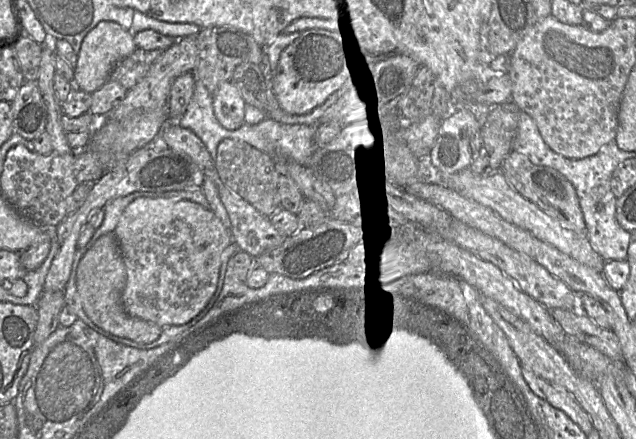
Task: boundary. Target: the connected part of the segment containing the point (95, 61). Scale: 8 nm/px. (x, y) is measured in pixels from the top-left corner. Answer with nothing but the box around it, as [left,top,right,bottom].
[74,21,137,94]

